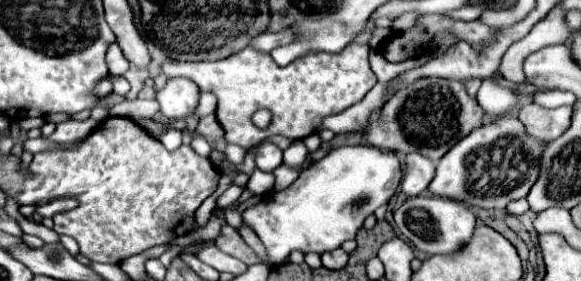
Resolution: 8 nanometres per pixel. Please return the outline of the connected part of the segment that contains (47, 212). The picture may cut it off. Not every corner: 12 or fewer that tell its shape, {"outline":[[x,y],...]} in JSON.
{"outline":[[57,199],[37,207],[43,218],[72,210],[78,206],[76,199]]}

